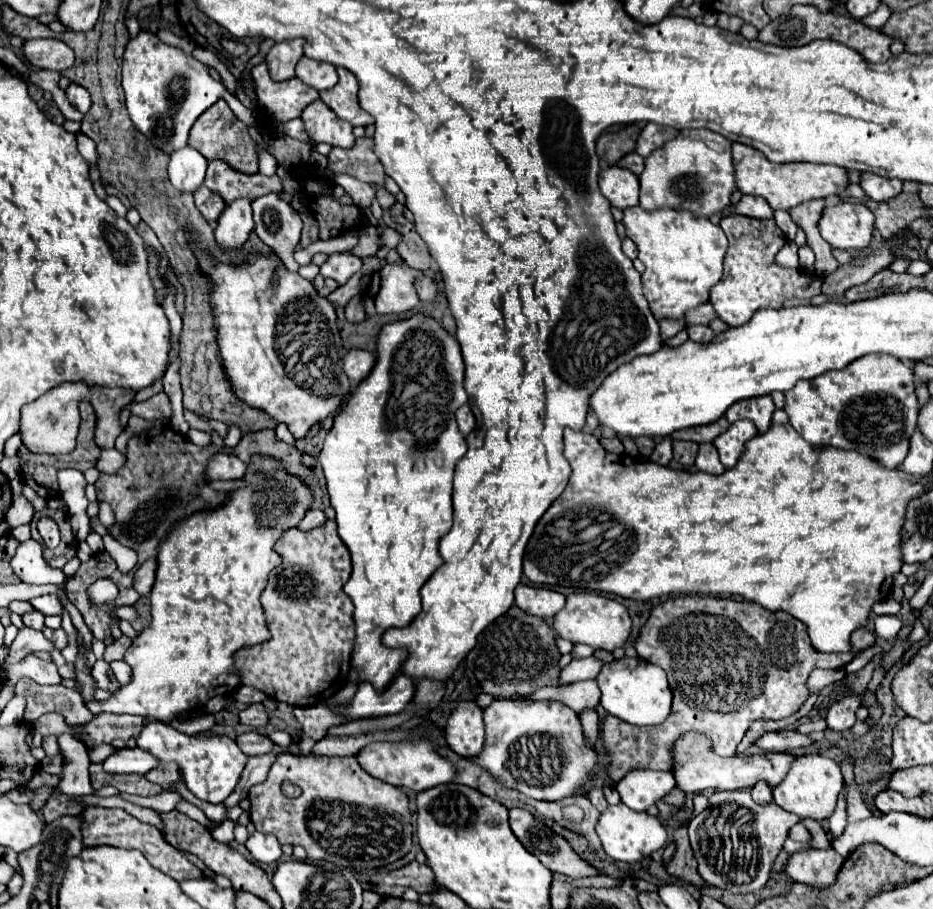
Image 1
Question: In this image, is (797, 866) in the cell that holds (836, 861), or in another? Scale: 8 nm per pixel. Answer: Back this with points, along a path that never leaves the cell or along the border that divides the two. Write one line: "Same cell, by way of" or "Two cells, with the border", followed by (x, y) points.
Same cell, by way of (814, 882)

